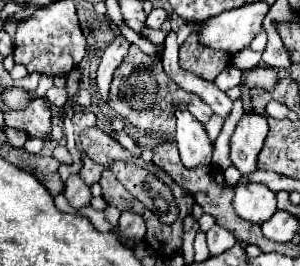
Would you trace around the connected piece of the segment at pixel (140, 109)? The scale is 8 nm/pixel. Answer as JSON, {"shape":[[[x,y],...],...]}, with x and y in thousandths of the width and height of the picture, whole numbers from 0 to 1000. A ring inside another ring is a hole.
{"shape":[[[457,173],[430,180],[430,203],[417,226],[390,248],[377,271],[377,301],[363,323],[363,376],[357,391],[417,451],[430,451],[443,474],[463,481],[483,511],[543,511],[563,519],[583,496],[583,421],[623,414],[637,421],[670,466],[683,466],[703,436],[703,406],[650,353],[617,346],[597,331],[577,301],[510,301],[510,263],[543,263],[537,233],[517,233],[523,218],[470,195]]]}

